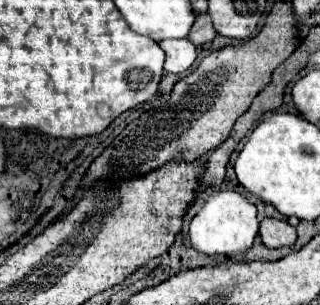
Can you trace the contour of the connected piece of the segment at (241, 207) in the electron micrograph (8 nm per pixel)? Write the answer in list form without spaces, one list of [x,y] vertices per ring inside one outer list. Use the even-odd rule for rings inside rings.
[[[216,191],[208,197],[204,207],[198,211],[198,215],[190,221],[188,237],[196,251],[206,255],[234,255],[234,253],[246,253],[254,237],[258,235],[258,217],[256,217],[256,205],[242,197],[236,191]]]

